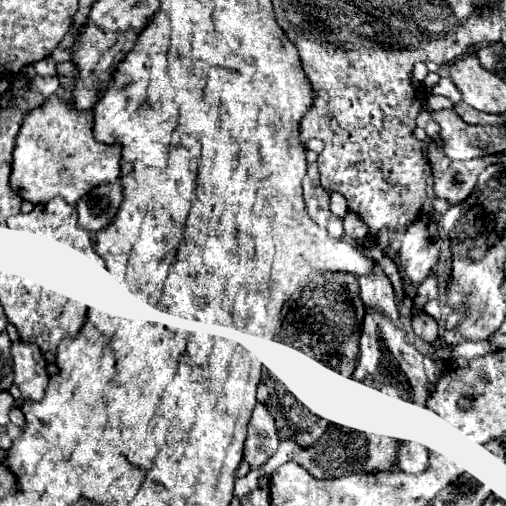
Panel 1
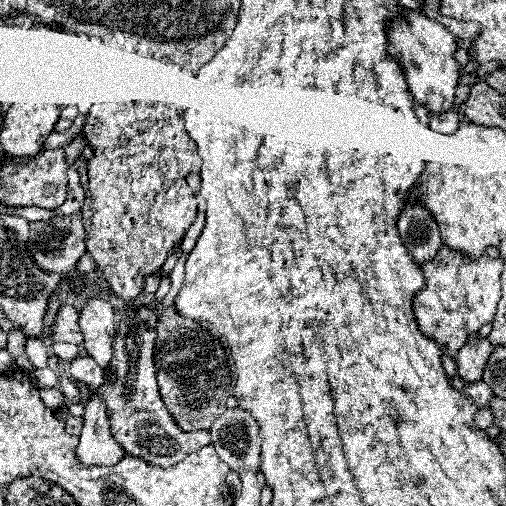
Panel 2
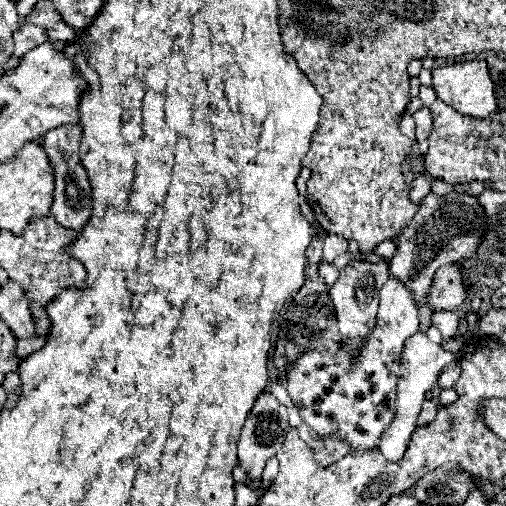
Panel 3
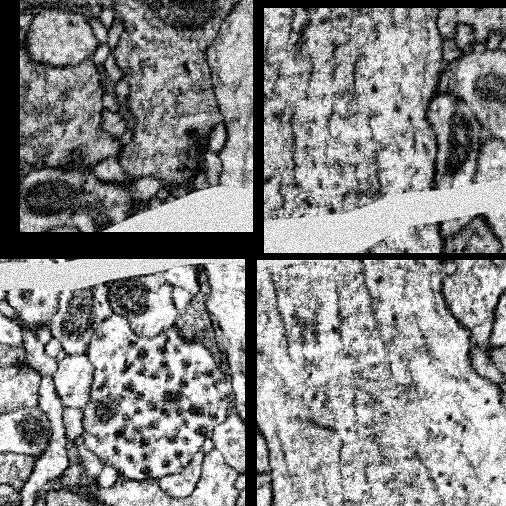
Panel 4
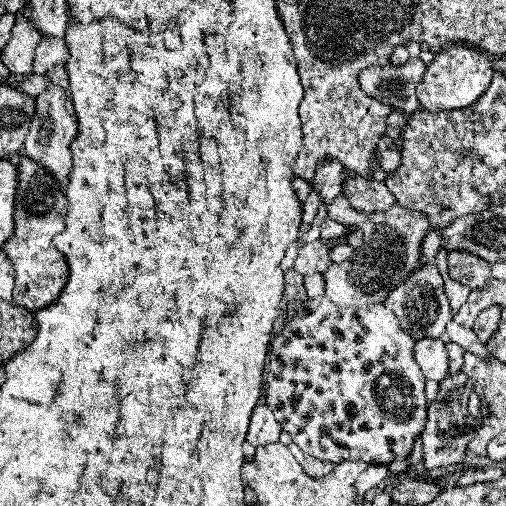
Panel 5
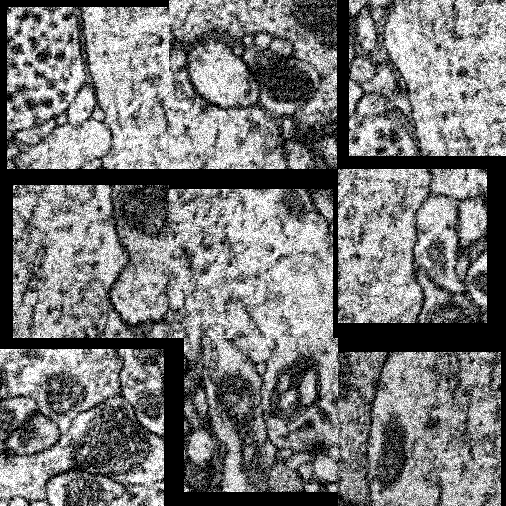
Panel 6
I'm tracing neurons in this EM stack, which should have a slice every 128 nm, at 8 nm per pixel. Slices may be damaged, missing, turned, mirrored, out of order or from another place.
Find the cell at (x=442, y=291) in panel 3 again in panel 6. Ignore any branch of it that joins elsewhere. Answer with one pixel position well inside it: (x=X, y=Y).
(x=39, y=434)

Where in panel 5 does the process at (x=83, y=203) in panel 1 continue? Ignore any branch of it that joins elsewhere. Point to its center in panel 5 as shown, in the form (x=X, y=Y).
(x=53, y=130)

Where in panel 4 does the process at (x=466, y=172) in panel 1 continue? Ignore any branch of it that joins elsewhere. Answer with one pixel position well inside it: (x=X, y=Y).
(x=44, y=200)

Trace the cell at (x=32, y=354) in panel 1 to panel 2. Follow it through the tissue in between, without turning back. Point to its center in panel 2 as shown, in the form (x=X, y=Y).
(x=470, y=360)

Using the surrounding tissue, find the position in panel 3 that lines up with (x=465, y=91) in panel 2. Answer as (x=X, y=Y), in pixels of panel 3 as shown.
(x=42, y=100)

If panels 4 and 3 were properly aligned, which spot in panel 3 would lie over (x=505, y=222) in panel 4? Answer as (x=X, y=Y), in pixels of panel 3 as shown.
(x=13, y=201)

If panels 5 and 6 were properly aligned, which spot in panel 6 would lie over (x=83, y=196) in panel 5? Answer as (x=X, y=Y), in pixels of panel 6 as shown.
(x=97, y=212)

